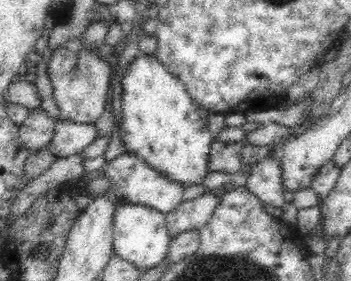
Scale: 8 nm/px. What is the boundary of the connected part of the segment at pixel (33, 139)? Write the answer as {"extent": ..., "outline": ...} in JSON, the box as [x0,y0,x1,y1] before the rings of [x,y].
{"extent":[19,107,55,152],"outline":[[[42,107],[30,110],[26,120],[19,127],[20,141],[29,150],[36,152],[48,145],[55,133],[55,120]]]}

